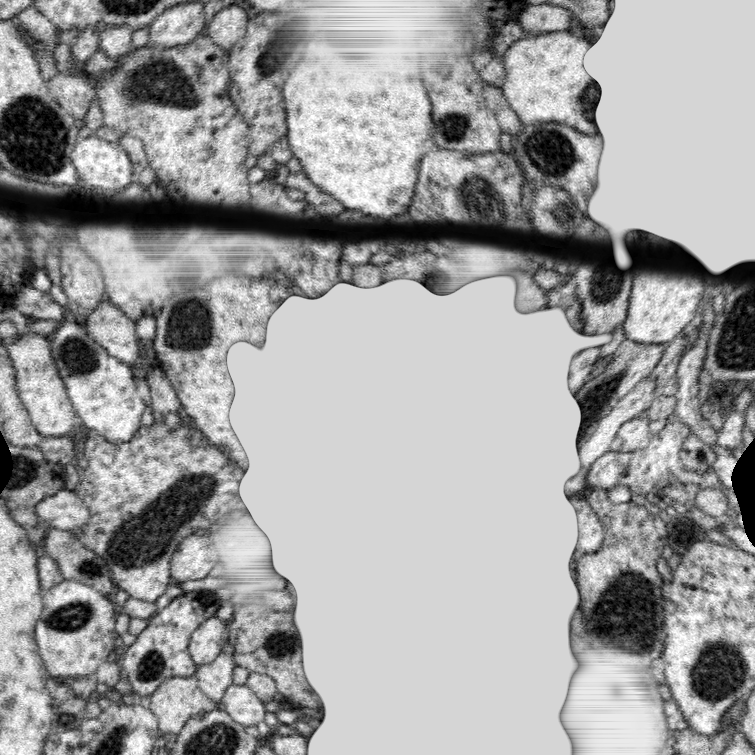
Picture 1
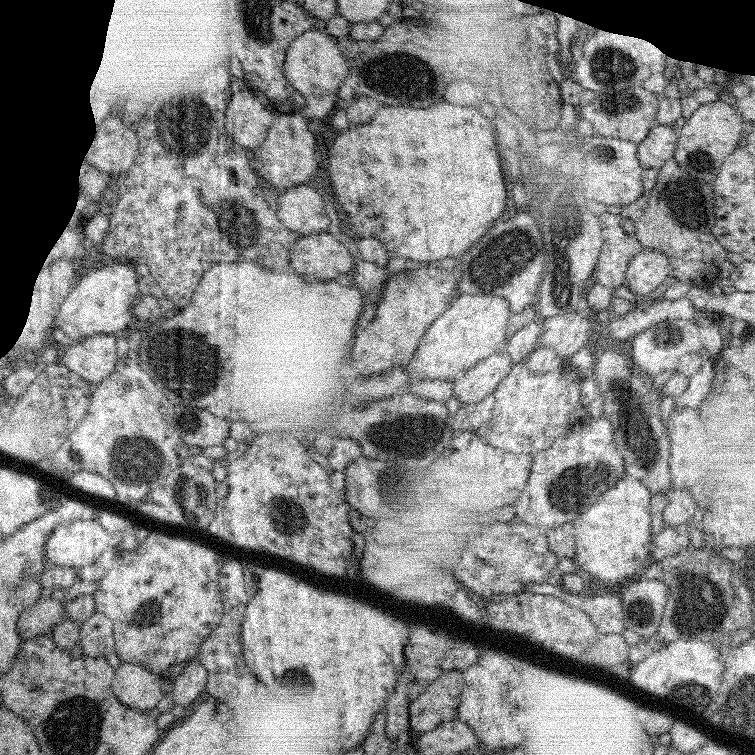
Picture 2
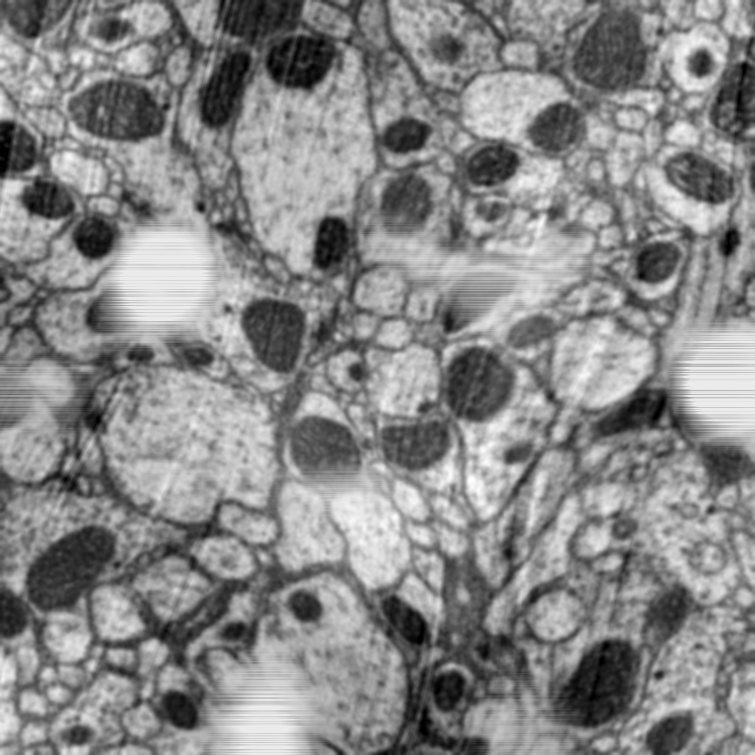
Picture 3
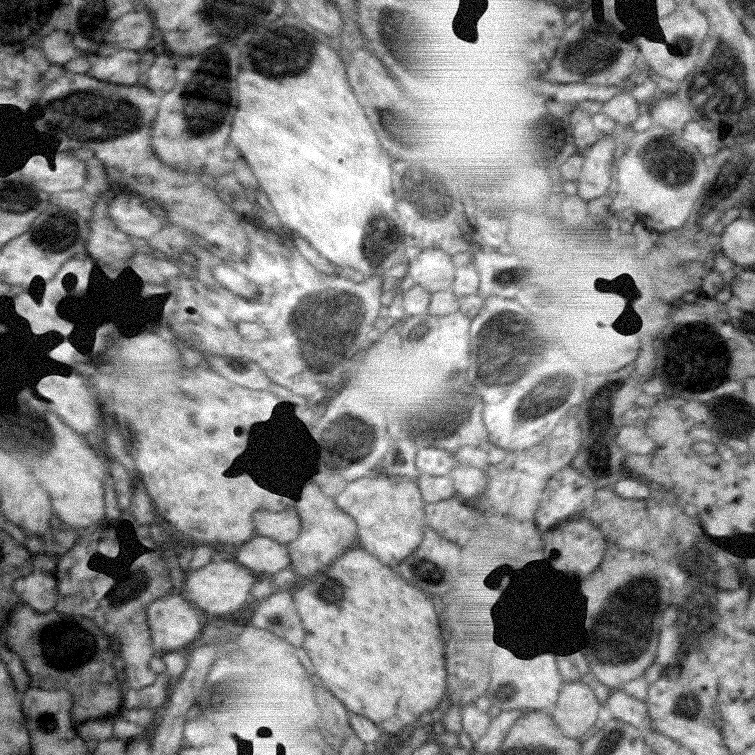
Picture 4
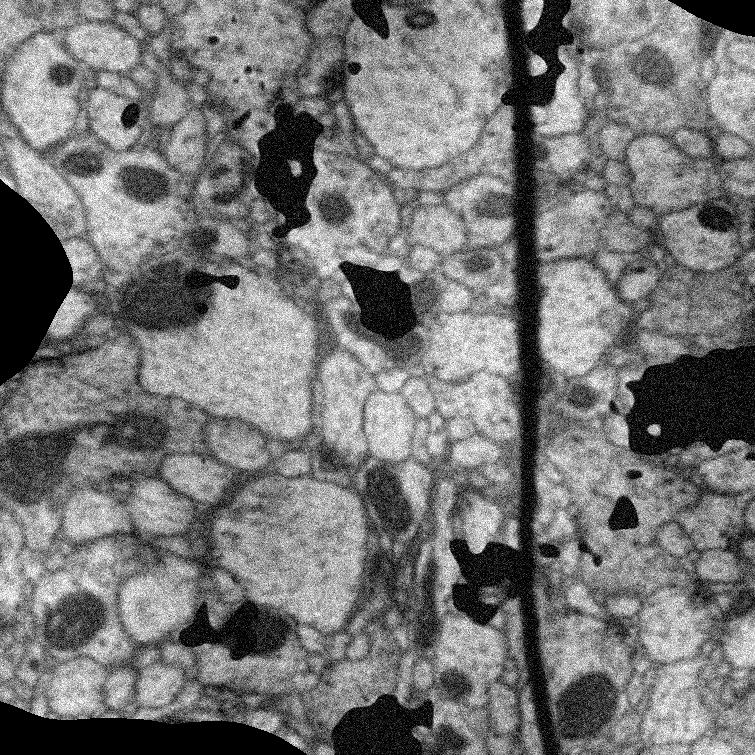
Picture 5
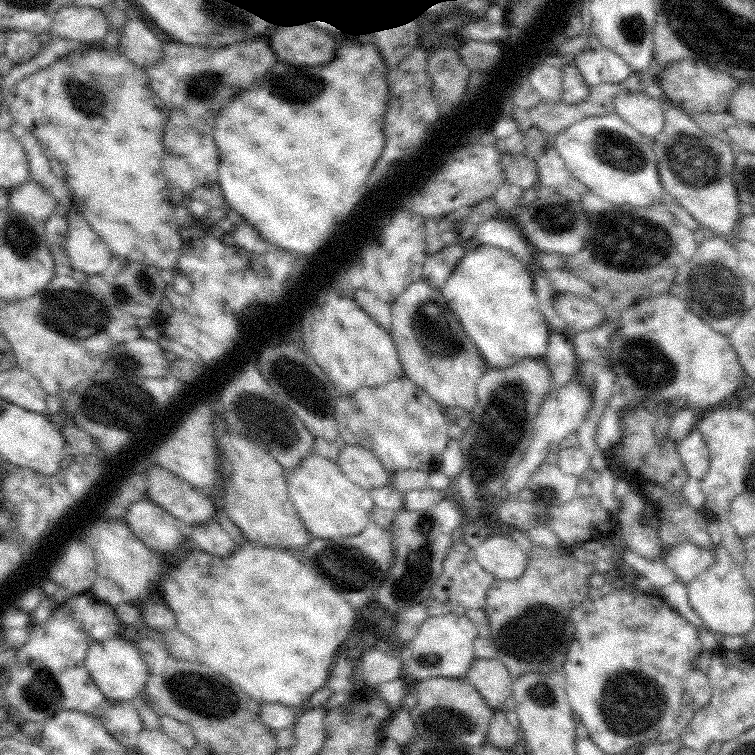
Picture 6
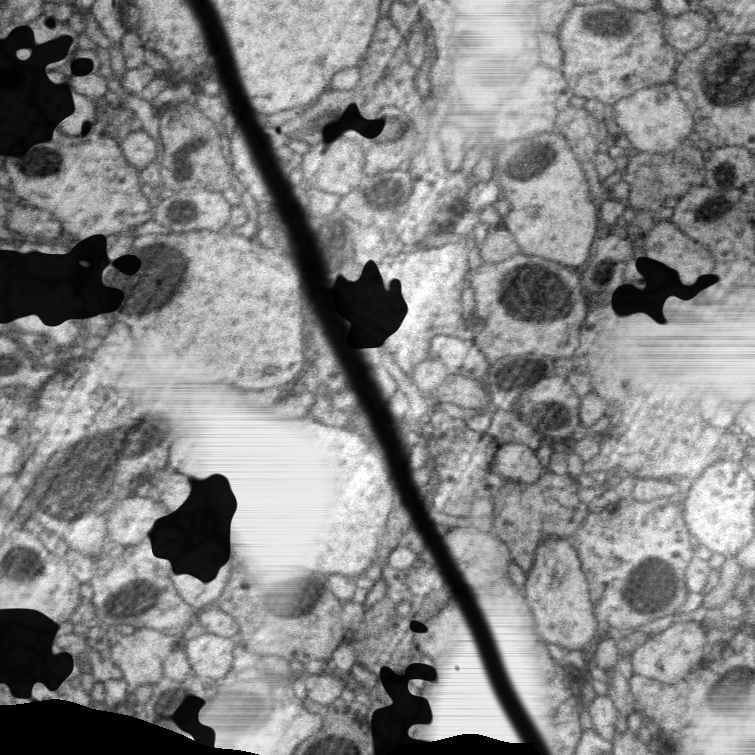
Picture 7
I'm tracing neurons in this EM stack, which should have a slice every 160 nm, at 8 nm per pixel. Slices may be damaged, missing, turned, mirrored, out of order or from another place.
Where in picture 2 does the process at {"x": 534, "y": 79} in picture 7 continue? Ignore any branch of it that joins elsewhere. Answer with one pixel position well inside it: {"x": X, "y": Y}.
{"x": 563, "y": 636}

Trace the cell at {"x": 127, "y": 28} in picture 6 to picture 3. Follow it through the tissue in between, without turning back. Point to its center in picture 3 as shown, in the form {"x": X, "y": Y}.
{"x": 178, "y": 63}

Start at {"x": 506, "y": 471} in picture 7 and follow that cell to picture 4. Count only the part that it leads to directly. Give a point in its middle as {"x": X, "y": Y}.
{"x": 574, "y": 550}

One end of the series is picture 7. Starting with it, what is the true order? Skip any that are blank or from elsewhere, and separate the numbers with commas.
7, 5, 2, 6, 1, 3, 4

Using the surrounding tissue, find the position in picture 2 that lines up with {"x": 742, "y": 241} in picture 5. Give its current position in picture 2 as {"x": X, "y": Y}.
{"x": 708, "y": 689}

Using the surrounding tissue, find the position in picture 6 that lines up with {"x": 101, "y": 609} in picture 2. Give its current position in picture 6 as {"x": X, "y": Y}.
{"x": 17, "y": 83}

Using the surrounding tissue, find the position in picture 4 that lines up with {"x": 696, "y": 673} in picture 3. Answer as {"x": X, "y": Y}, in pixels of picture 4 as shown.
{"x": 707, "y": 619}

